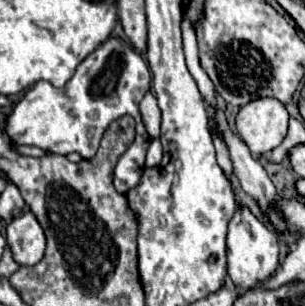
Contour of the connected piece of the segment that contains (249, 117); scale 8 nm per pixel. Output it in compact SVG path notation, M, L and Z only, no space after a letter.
M257 98L241 106L237 114L237 134L253 156L273 150L287 134L289 114L275 98Z

